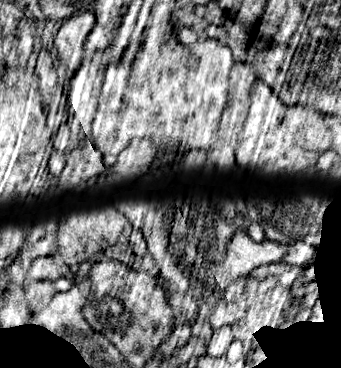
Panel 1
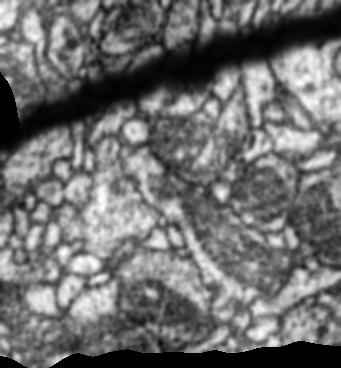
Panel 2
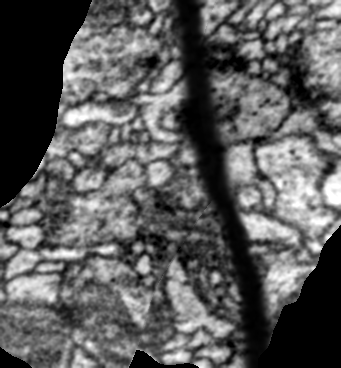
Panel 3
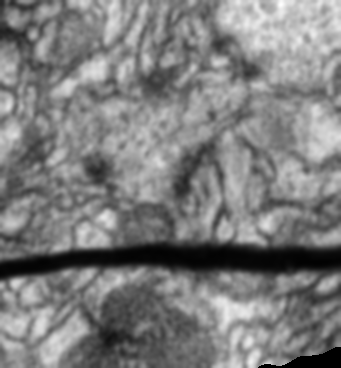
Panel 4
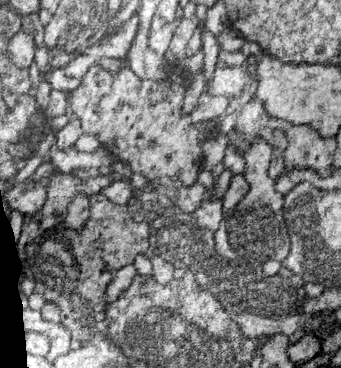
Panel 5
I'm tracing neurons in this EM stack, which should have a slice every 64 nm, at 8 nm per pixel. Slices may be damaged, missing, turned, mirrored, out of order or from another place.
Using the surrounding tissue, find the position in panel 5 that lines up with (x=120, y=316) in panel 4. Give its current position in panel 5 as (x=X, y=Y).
(x=143, y=341)

